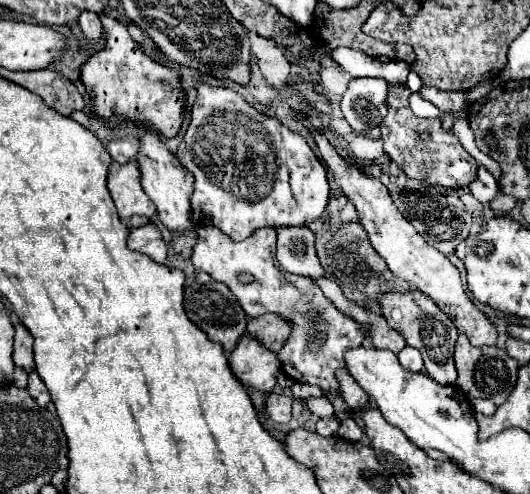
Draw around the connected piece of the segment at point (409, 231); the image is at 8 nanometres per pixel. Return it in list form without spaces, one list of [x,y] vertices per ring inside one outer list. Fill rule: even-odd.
[[[310,127],[310,131],[312,131],[312,135],[314,135],[316,143],[318,143],[318,149],[320,149],[320,155],[324,159],[326,167],[334,173],[334,179],[342,187],[342,191],[346,193],[346,197],[354,203],[354,207],[356,207],[356,211],[360,215],[360,223],[368,231],[368,237],[370,237],[372,247],[388,263],[390,271],[396,277],[400,277],[406,283],[410,283],[410,287],[414,287],[416,291],[426,293],[436,303],[436,307],[450,317],[450,321],[456,325],[456,329],[470,339],[472,345],[476,345],[476,347],[496,345],[496,339],[498,339],[496,327],[490,323],[490,319],[484,313],[480,313],[472,305],[472,301],[468,299],[466,291],[462,289],[460,273],[450,263],[450,259],[446,259],[438,249],[434,249],[432,245],[428,245],[420,237],[420,233],[396,209],[396,205],[392,203],[392,197],[390,197],[388,189],[378,179],[366,177],[364,173],[360,173],[356,167],[352,167],[350,163],[346,163],[334,151],[334,147],[328,143],[326,137],[322,137],[312,127]]]

